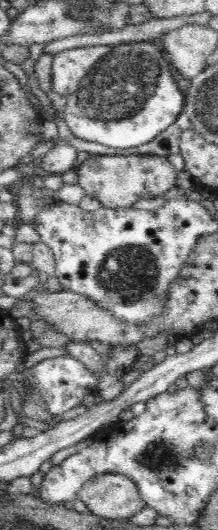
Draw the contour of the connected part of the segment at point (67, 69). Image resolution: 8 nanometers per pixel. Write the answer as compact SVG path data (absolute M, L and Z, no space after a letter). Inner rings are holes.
M93 45L65 49L53 55L51 73L53 92L67 97L75 93L93 65L111 51L110 45Z

